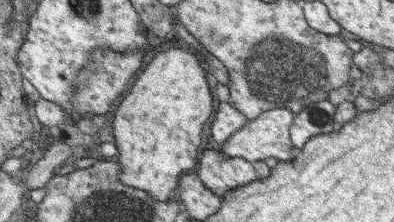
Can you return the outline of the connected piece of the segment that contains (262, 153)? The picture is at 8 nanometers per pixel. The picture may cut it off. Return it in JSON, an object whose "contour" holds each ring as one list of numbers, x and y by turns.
{"contour":[[275,108,264,113,259,113,258,117,245,121,243,127,230,135,220,144,219,150,227,156,235,156,246,159,248,162,261,161,263,159,279,159,289,161,295,159,300,154,299,147,293,147,289,126,293,123,294,114,292,111,283,108]]}

